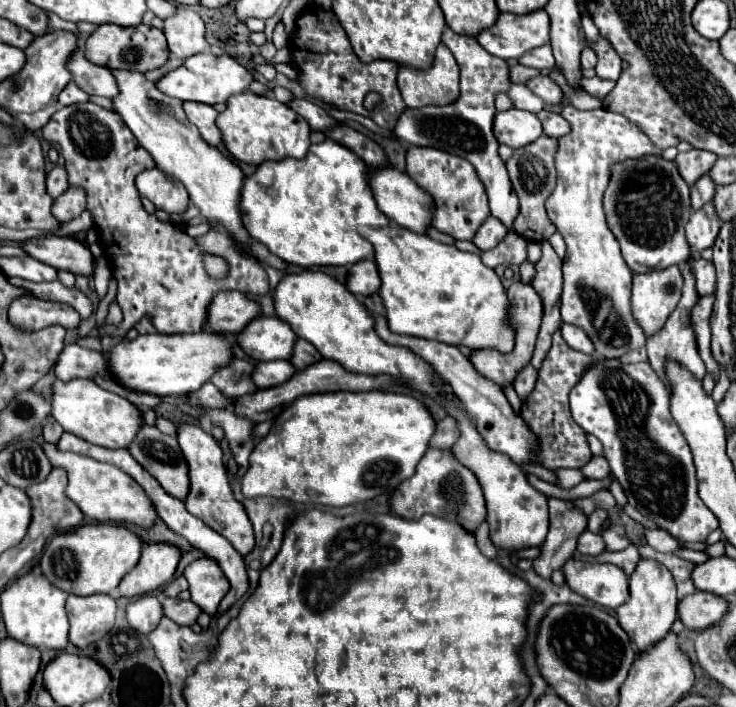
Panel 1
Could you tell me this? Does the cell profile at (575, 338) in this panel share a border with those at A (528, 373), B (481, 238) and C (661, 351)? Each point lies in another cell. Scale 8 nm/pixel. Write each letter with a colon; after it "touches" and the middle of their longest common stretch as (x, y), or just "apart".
A: apart
B: apart
C: apart

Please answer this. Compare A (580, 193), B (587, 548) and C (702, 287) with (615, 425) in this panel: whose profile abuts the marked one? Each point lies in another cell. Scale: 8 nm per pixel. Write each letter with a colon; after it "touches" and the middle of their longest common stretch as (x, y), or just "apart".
A: touches (606, 357)
B: apart
C: apart

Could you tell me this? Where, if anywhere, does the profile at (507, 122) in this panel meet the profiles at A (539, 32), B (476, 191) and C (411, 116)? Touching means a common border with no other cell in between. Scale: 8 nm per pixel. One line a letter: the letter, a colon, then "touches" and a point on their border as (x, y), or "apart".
A: apart
B: apart
C: touches (492, 129)

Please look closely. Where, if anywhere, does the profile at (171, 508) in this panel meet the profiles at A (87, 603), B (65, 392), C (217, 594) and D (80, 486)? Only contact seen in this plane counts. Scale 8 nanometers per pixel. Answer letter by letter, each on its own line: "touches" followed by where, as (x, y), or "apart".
A: apart
B: touches (92, 443)
C: touches (224, 576)
D: touches (114, 466)

